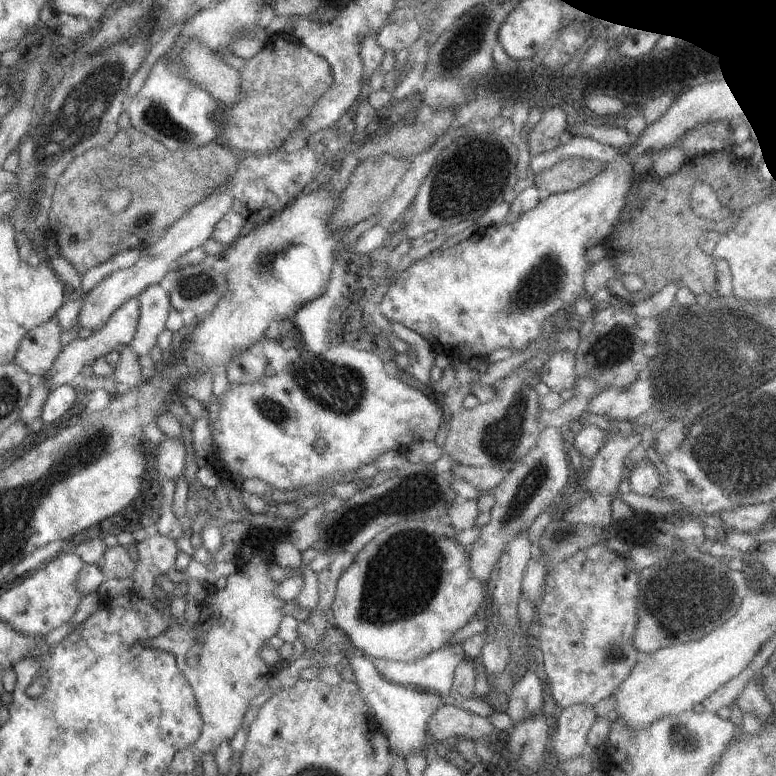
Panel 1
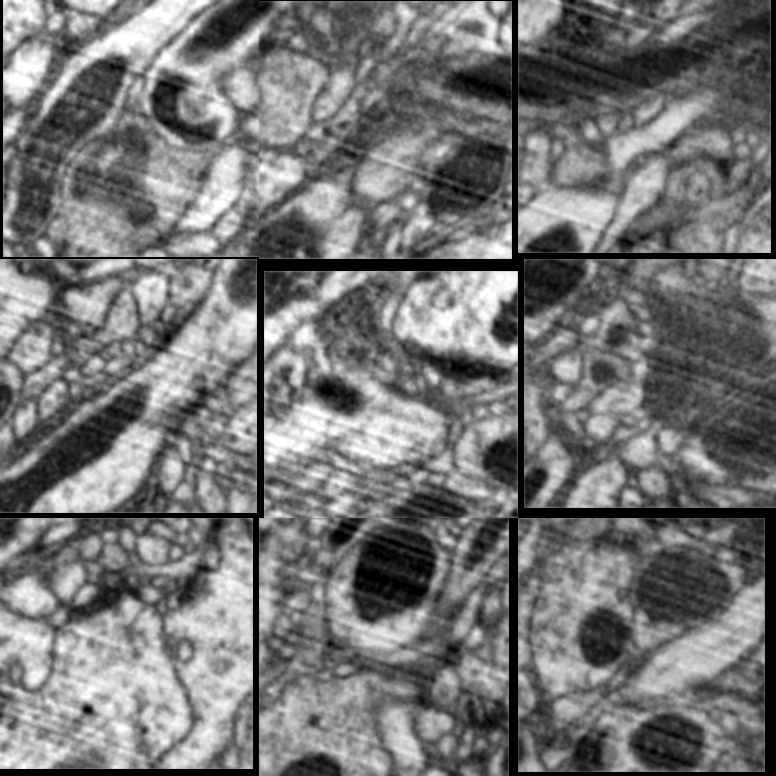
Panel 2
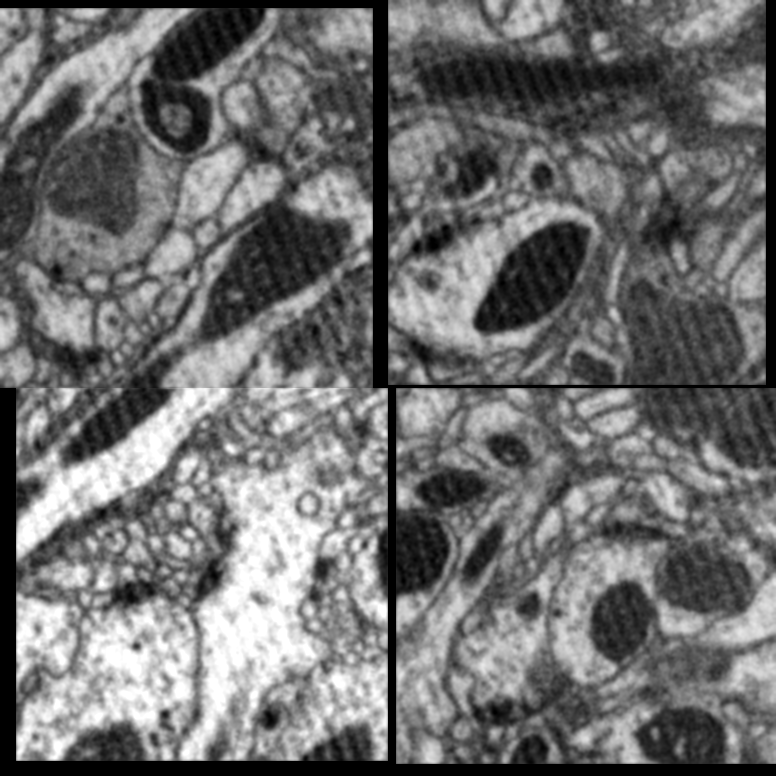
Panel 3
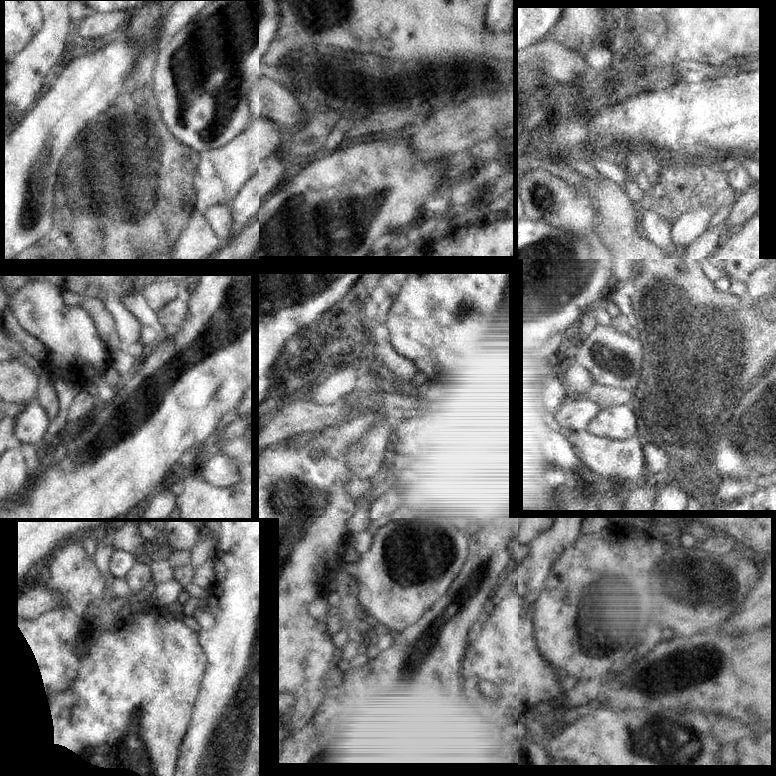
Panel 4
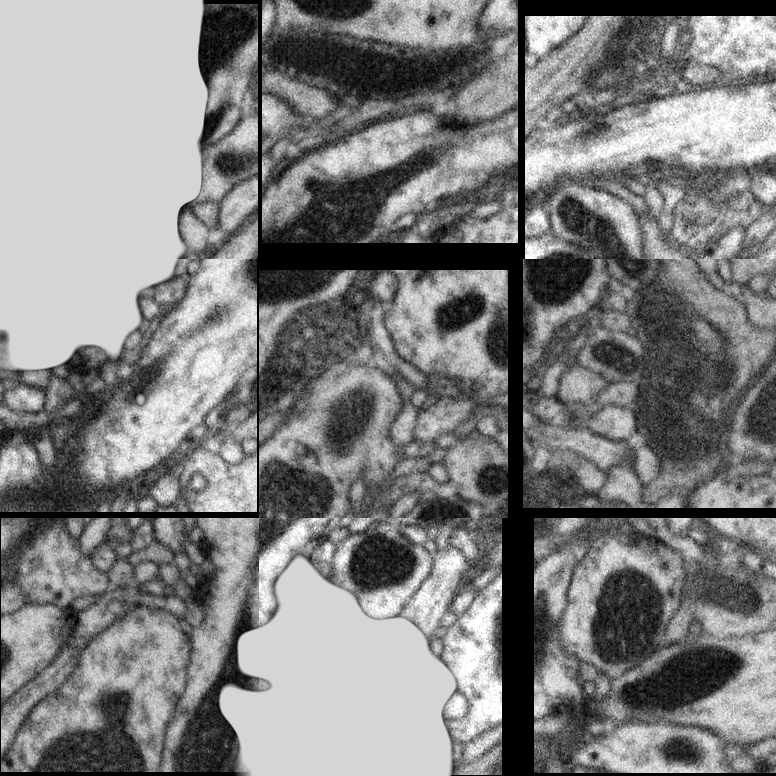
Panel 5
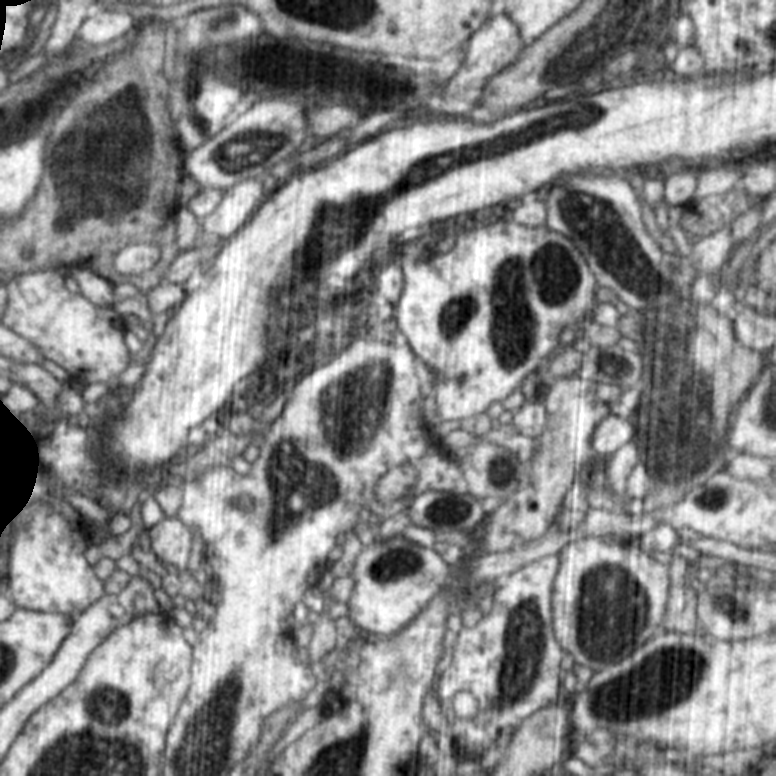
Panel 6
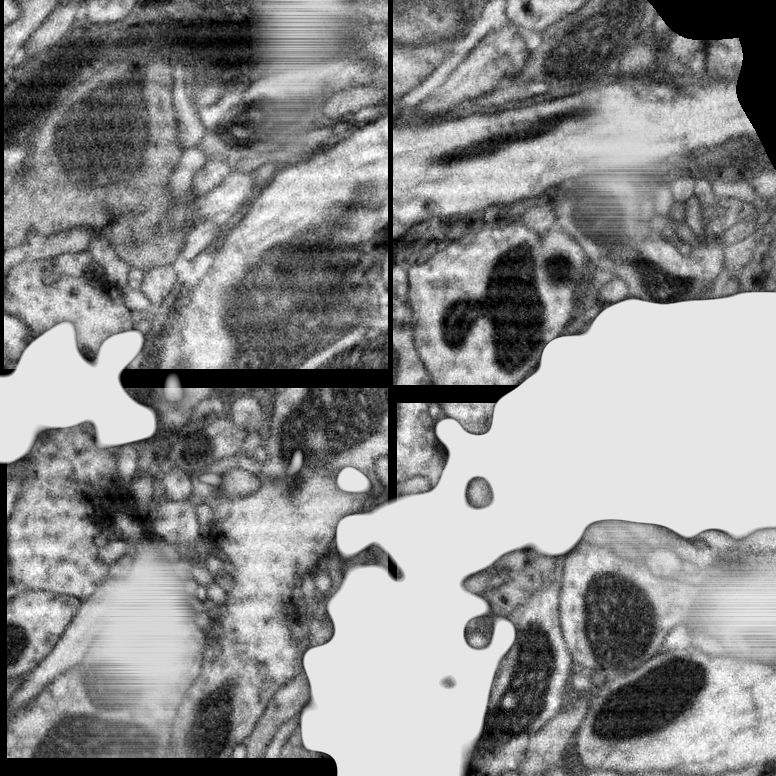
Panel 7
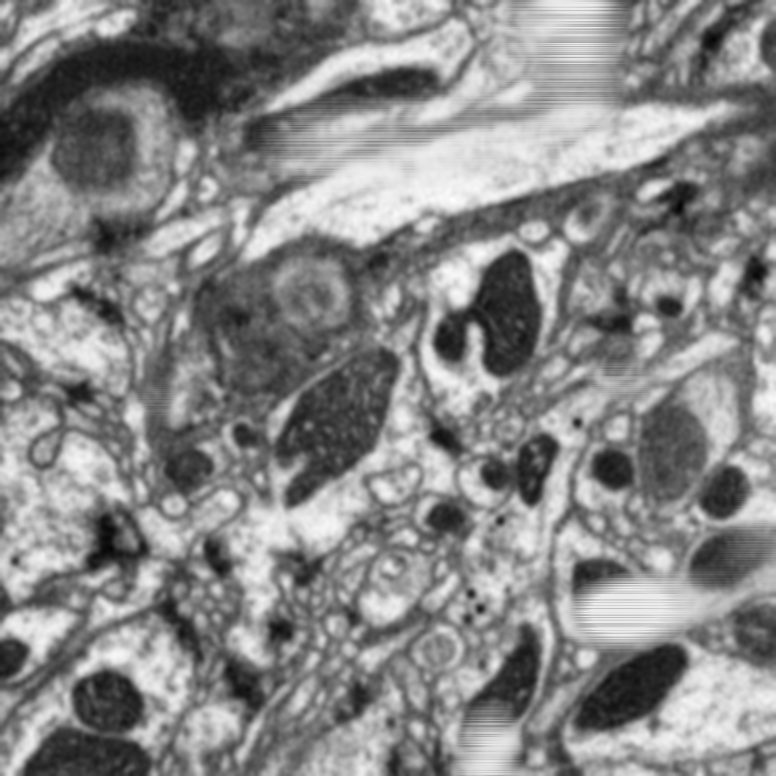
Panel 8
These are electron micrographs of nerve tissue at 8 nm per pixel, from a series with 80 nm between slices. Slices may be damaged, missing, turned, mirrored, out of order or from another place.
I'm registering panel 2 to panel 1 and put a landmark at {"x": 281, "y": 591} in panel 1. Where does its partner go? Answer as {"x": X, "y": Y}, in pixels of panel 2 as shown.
{"x": 272, "y": 591}

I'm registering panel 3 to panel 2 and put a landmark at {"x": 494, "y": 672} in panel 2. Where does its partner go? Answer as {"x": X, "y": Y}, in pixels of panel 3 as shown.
{"x": 511, "y": 660}

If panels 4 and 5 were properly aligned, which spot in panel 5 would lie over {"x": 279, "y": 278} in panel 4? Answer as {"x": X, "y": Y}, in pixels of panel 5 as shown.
{"x": 278, "y": 274}

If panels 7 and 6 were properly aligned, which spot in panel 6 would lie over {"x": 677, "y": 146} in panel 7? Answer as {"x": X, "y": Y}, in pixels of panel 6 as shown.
{"x": 673, "y": 150}

